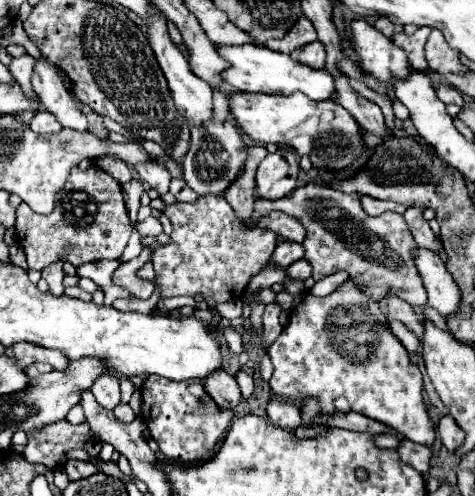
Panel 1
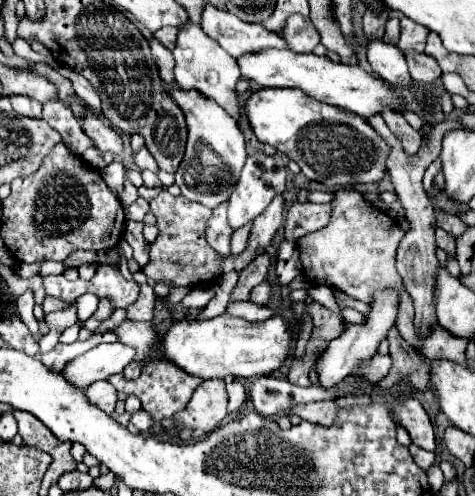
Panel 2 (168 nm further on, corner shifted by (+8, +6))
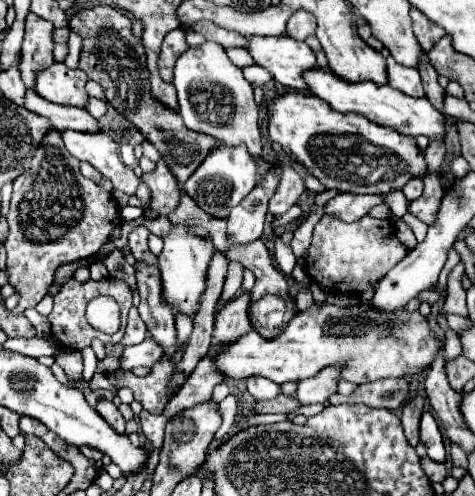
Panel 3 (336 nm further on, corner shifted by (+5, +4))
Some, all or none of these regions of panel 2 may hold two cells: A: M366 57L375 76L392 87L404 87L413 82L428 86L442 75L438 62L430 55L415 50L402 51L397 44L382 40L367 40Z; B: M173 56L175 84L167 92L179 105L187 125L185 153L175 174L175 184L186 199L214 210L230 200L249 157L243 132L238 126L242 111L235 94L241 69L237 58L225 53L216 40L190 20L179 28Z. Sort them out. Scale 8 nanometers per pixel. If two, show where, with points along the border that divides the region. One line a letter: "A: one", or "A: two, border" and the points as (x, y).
A: two, border (403, 51), (408, 72), (413, 81)
B: two, border (175, 84), (186, 90), (198, 91), (213, 99), (237, 121)

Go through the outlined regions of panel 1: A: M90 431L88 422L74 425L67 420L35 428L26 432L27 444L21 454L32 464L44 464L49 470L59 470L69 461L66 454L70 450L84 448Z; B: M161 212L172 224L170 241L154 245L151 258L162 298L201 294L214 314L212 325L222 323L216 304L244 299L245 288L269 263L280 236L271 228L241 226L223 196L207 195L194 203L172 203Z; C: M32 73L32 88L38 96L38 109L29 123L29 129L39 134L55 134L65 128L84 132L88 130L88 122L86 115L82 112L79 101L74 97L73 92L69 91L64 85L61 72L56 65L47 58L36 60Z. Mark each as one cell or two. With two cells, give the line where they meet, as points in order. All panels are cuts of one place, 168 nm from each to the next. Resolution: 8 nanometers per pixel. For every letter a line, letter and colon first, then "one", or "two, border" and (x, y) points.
A: one
B: one
C: two, border (39, 107), (46, 110), (63, 127)

